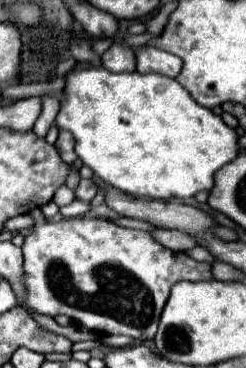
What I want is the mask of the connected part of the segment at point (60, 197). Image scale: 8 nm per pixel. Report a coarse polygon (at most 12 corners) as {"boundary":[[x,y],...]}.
{"boundary":[[61,186],[53,197],[59,207],[75,200],[73,191]]}

